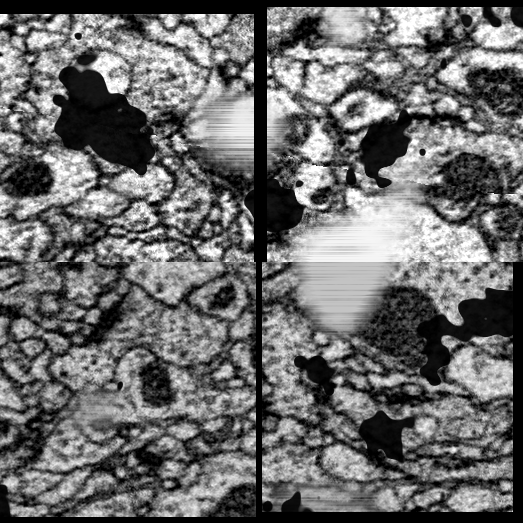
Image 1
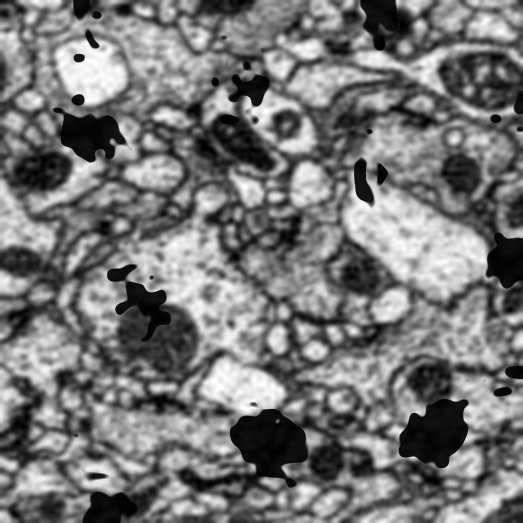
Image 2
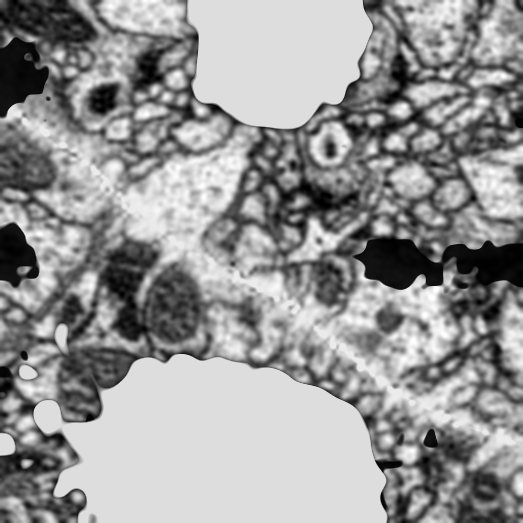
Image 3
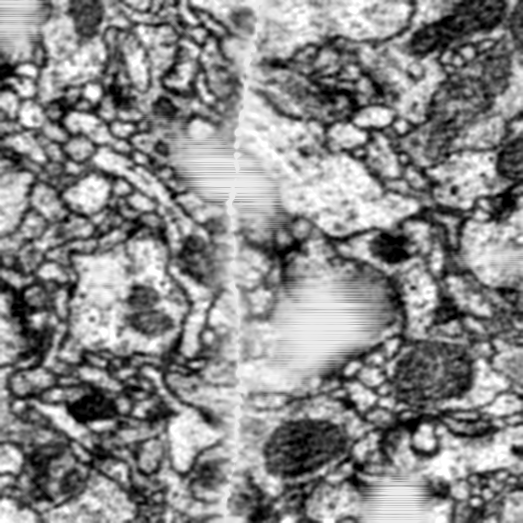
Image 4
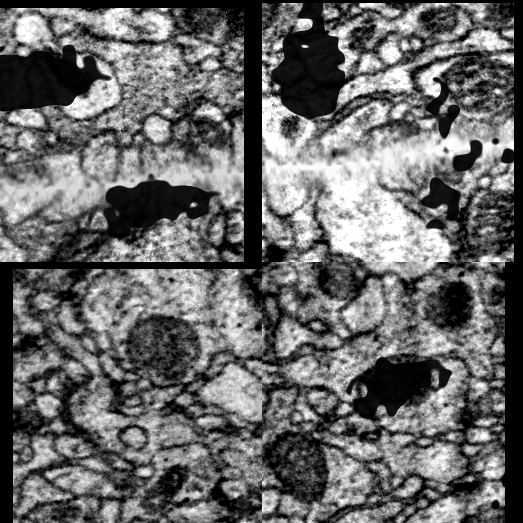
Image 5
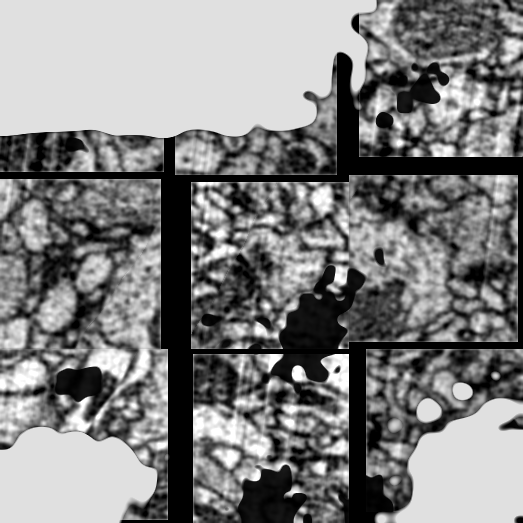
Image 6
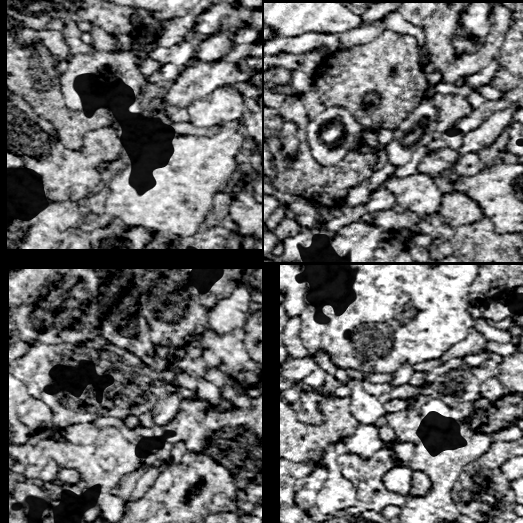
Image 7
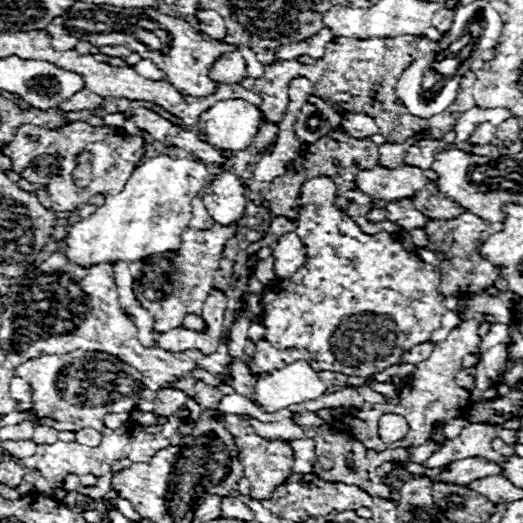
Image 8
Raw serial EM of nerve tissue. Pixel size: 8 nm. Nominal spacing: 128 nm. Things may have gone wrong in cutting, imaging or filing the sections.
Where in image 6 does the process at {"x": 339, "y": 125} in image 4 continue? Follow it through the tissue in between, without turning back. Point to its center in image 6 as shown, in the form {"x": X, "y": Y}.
{"x": 191, "y": 156}

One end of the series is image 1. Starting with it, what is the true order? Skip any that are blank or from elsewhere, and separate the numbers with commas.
1, 2, 5, 8, 6, 7, 3, 4

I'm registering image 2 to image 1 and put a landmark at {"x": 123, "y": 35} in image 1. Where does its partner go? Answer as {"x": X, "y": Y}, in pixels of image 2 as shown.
{"x": 120, "y": 19}

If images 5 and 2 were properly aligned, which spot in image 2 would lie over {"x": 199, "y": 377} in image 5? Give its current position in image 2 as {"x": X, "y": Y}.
{"x": 194, "y": 369}

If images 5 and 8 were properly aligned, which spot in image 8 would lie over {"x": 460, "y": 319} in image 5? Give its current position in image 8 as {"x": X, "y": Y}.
{"x": 36, "y": 319}

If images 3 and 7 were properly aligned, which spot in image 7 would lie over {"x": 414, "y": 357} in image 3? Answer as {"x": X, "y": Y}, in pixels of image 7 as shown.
{"x": 431, "y": 350}

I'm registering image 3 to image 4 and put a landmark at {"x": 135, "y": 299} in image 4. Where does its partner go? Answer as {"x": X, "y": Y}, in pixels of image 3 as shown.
{"x": 389, "y": 318}

